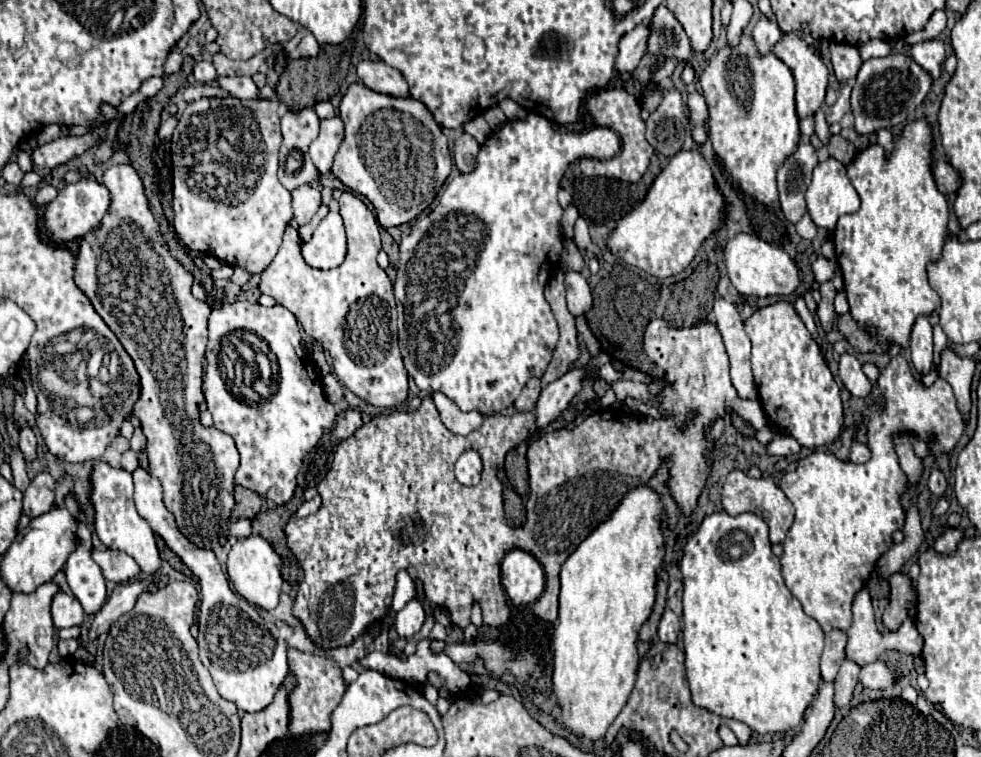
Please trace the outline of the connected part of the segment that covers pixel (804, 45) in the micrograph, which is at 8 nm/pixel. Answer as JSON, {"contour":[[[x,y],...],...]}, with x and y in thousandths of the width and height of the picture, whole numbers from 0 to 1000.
{"contour":[[[804,42],[800,45],[788,63],[788,71],[800,82],[810,103],[810,137],[812,137],[812,153],[823,156],[829,153],[841,135],[841,116],[843,116],[843,103],[845,92],[839,85],[833,63],[831,63],[831,50],[821,42]]]}

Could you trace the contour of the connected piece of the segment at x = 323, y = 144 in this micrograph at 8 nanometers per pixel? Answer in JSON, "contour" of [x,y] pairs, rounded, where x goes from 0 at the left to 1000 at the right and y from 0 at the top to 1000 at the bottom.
{"contour":[[[346,153],[329,159],[325,182],[321,188],[317,188],[317,193],[315,193],[317,211],[327,230],[337,227],[337,217],[339,217],[339,209],[341,209],[348,188],[350,188],[350,159]]]}

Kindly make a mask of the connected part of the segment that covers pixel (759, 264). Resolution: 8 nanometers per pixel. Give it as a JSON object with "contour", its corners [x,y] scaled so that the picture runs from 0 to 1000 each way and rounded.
{"contour":[[[751,309],[737,330],[745,375],[759,391],[804,391],[814,378],[810,346],[796,330],[768,309]]]}

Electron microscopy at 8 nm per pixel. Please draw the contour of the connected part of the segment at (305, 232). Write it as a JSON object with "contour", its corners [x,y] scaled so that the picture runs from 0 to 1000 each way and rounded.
{"contour":[[[327,269],[327,275],[325,275],[325,280],[323,280],[322,285],[320,285],[311,299],[307,299],[304,303],[305,312],[309,320],[313,320],[317,316],[319,306],[326,296],[327,291],[333,285],[333,280],[335,280],[335,277],[333,277],[333,272],[329,272],[329,269]]]}

